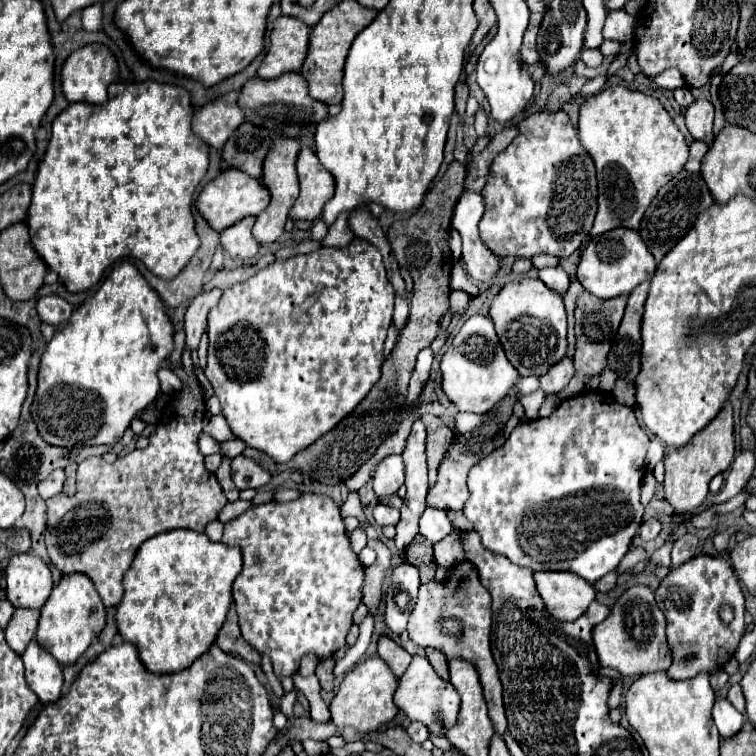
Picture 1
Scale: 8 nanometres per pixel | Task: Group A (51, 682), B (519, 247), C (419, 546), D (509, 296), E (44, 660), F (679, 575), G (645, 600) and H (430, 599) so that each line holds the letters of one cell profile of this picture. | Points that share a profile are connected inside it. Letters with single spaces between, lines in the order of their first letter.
A E
B
C
D
F
G
H

